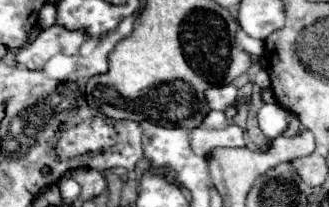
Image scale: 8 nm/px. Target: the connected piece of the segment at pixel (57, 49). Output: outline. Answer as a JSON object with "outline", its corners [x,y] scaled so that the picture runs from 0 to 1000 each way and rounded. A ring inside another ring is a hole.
{"outline":[[[161,116],[155,135],[125,145],[106,203],[70,222],[52,251],[52,300],[82,319],[88,338],[125,338],[137,300],[167,261],[234,261],[246,213],[264,193],[264,155],[240,145],[204,145],[179,116]]]}

